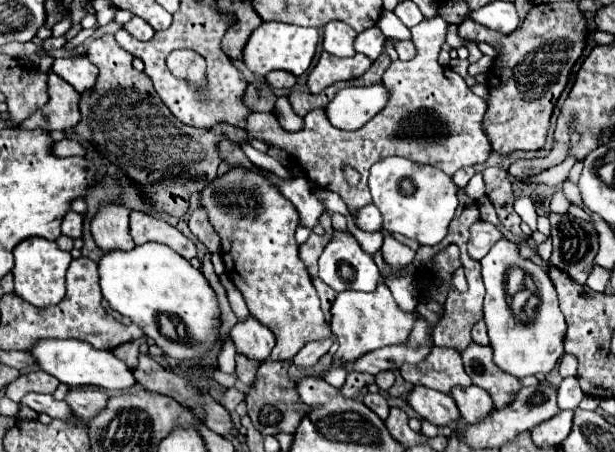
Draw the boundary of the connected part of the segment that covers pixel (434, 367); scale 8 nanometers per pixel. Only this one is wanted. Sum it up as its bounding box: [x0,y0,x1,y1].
[399,347,471,393]

